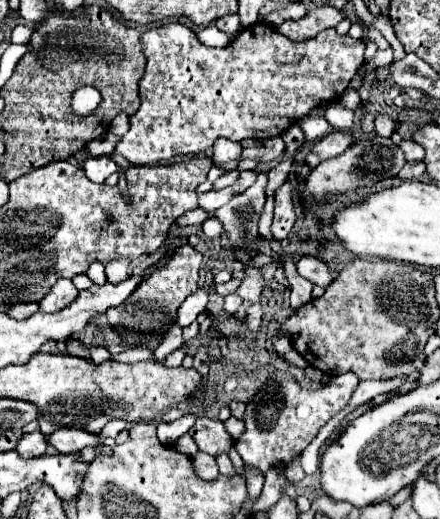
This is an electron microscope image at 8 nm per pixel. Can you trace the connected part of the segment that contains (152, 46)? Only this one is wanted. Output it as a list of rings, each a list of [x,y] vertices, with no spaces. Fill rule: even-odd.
[[[169,22],[141,34],[141,50],[147,60],[145,74],[139,82],[141,108],[131,116],[131,128],[117,142],[115,152],[133,164],[151,166],[177,154],[199,154],[211,148],[221,136],[239,142],[243,138],[265,140],[283,134],[309,110],[341,98],[357,68],[363,64],[365,42],[349,34],[343,36],[335,28],[319,32],[305,42],[293,42],[273,26],[257,22],[241,30],[229,46],[209,48],[185,24]]]

